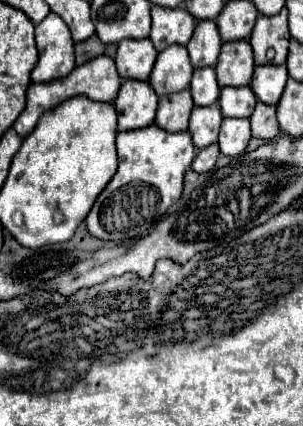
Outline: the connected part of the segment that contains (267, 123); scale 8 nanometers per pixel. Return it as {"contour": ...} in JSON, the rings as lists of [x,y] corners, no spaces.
{"contour":[[[260,101],[256,103],[256,109],[250,117],[252,125],[252,137],[260,139],[274,139],[278,135],[278,121],[276,121],[276,107],[272,105],[262,105]]]}

